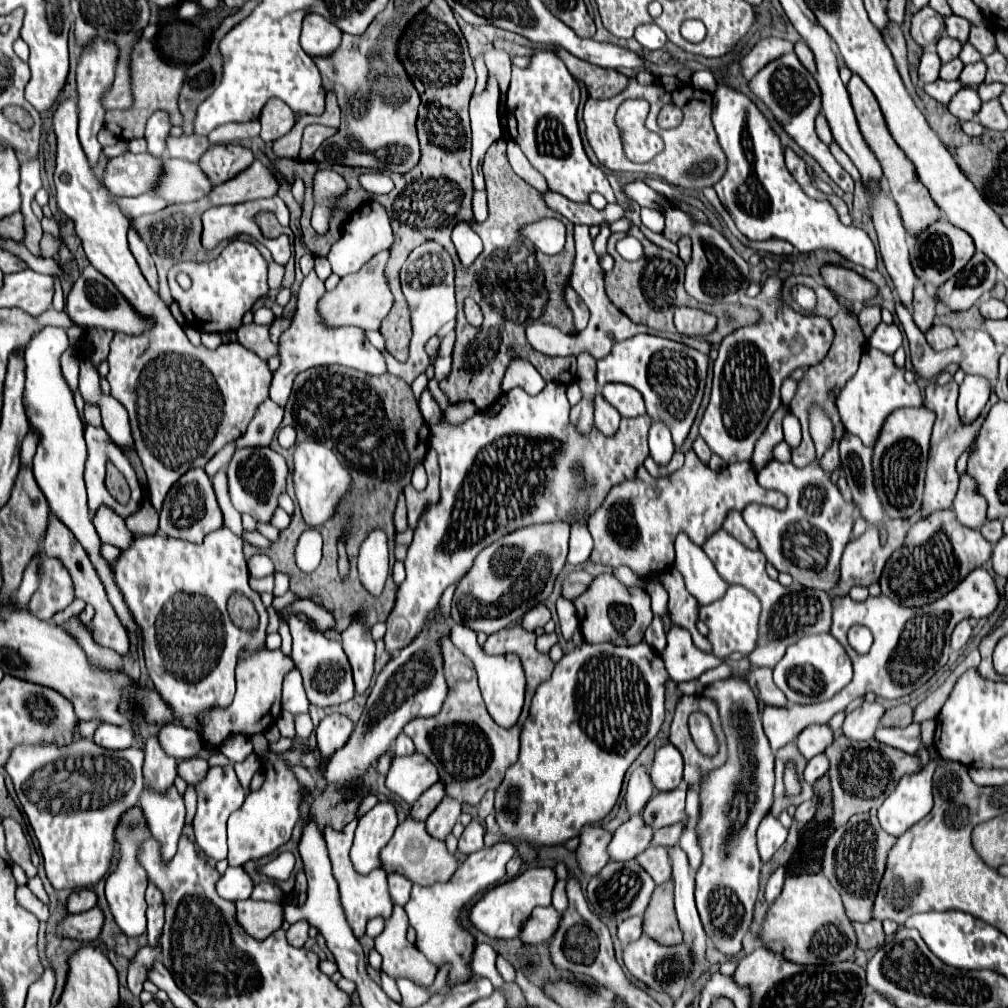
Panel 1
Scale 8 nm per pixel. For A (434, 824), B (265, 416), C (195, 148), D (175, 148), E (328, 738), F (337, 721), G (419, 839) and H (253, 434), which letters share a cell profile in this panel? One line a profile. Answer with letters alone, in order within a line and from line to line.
A
B H
C D
E F
G

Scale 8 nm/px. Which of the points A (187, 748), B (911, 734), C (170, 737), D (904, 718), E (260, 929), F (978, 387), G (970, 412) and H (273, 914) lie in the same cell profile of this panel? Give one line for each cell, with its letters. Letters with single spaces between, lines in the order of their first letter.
A C
B
D
E H
F G

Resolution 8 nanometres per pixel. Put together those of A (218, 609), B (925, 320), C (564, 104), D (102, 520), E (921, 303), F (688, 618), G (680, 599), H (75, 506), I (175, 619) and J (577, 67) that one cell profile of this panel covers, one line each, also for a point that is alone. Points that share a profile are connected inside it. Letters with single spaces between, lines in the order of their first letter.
A I
B E
C
D
F G
H
J

